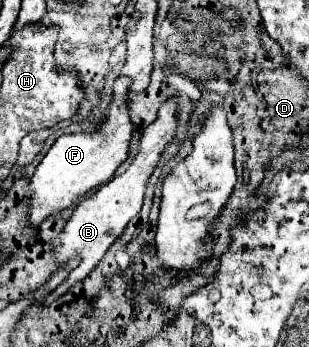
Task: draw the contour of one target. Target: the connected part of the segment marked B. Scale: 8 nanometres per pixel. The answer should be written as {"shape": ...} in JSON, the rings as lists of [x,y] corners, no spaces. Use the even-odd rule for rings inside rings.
{"shape":[[[169,98],[159,108],[157,120],[143,130],[141,150],[139,150],[135,162],[129,166],[129,170],[125,174],[121,174],[121,176],[115,176],[111,182],[101,186],[97,194],[93,194],[89,200],[83,200],[79,204],[79,208],[75,210],[75,214],[67,222],[63,234],[59,236],[59,242],[55,242],[55,256],[59,258],[61,266],[63,266],[63,262],[67,262],[67,258],[73,258],[73,256],[79,256],[81,264],[75,270],[71,270],[69,280],[63,282],[63,286],[59,286],[59,290],[55,290],[55,294],[45,298],[45,304],[55,302],[71,286],[81,282],[103,260],[103,256],[109,250],[109,246],[123,234],[127,222],[141,212],[147,182],[149,182],[149,178],[151,178],[151,174],[153,174],[153,170],[155,170],[165,146],[175,138],[175,128],[177,128],[177,100]]]}

